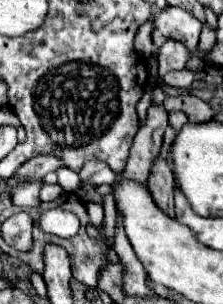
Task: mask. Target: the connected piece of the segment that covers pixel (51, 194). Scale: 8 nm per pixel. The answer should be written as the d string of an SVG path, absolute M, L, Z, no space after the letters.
M44 184L42 192L40 192L40 200L52 202L52 200L56 200L62 194L64 194L64 188L60 184Z

